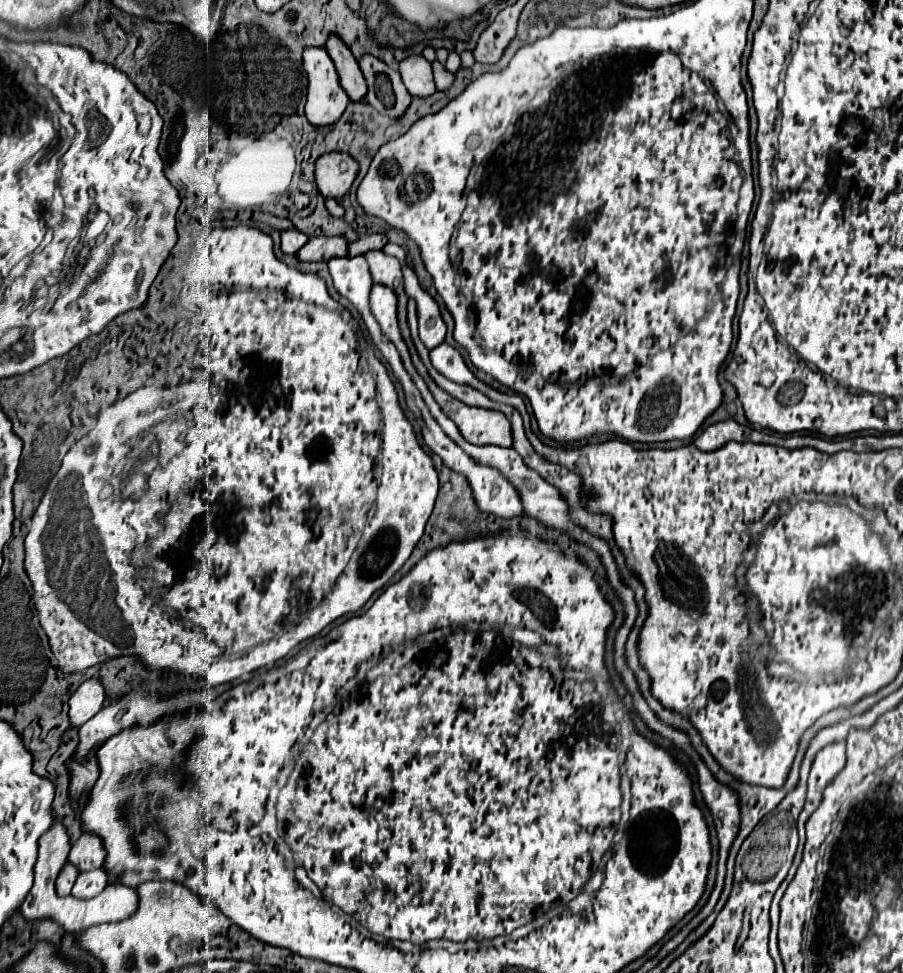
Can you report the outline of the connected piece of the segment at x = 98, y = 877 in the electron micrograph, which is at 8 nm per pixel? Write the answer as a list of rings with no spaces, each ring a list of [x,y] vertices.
[[[90,870],[90,872],[80,872],[74,888],[72,888],[72,896],[79,899],[88,899],[97,896],[108,884],[108,876],[106,870]]]

